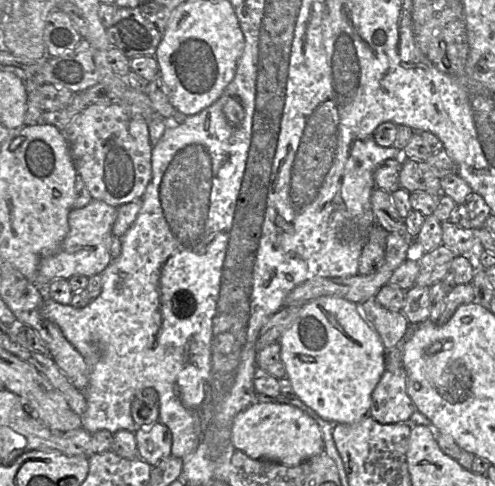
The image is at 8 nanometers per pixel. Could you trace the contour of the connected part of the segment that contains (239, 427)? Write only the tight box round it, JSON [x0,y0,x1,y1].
[231,402,325,467]

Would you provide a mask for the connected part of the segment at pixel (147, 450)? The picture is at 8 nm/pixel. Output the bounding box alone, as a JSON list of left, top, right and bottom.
[135,421,172,467]

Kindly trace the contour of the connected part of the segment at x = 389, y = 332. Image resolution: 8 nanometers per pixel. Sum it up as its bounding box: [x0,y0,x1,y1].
[362,298,409,349]

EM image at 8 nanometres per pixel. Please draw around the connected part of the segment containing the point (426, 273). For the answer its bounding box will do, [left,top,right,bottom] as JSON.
[417,244,456,287]

